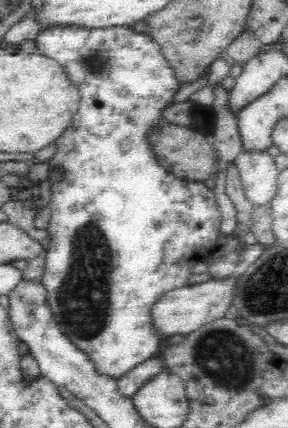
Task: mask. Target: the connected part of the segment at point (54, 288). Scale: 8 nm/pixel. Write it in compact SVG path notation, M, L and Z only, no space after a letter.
M71 26L69 30L49 28L49 30L39 33L35 40L39 53L57 60L57 63L61 64L65 72L67 72L69 80L77 86L80 92L77 112L65 132L54 140L53 156L47 160L47 178L52 193L48 202L51 214L49 214L49 223L46 227L47 234L49 234L49 248L47 249L47 258L44 262L44 271L40 280L47 289L48 303L53 318L58 322L62 333L85 354L95 374L116 381L156 353L161 336L158 336L158 332L153 330L150 325L149 305L157 298L157 295L163 294L163 292L171 290L173 287L186 284L186 278L190 274L190 268L185 266L186 262L195 259L199 260L199 256L207 254L215 246L215 241L220 235L219 225L223 218L223 211L215 198L214 191L207 188L203 180L177 179L175 174L171 174L155 160L146 145L145 139L142 138L147 127L165 123L164 120L158 120L156 116L159 114L159 110L170 104L173 95L179 88L174 84L169 65L161 57L157 45L153 44L143 33L137 33L127 26L109 27L103 28L103 30L97 30L97 28L89 30L89 28L77 28L76 26Z

